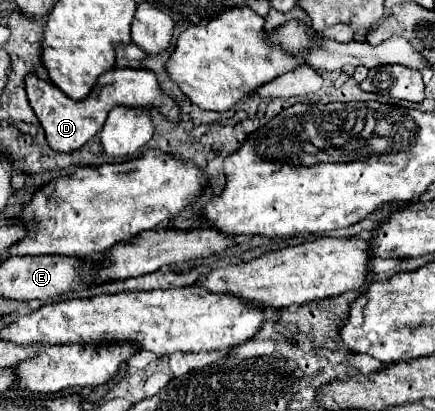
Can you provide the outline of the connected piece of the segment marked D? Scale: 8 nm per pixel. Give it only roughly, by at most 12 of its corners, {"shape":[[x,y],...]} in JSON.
{"shape":[[110,69],[74,101],[26,77],[28,101],[54,151],[76,151],[116,105],[158,109],[180,103],[148,69]]}

